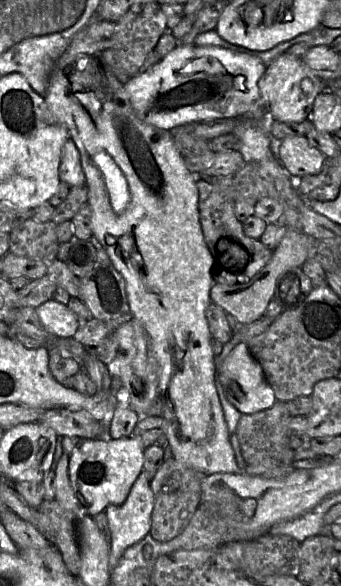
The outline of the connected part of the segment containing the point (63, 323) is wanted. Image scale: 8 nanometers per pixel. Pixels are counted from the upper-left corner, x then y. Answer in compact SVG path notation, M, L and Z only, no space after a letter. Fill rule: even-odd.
M53 298L36 308L39 319L50 336L72 338L82 321L67 307Z

